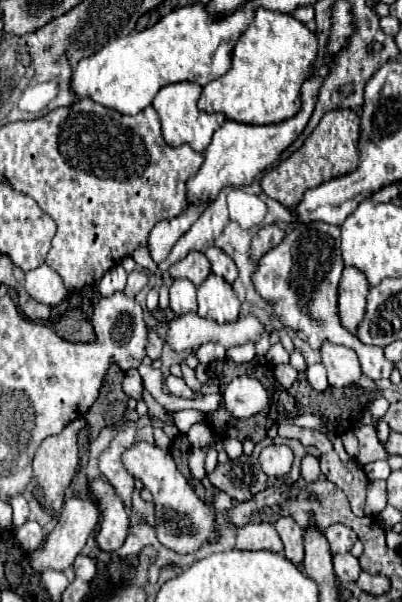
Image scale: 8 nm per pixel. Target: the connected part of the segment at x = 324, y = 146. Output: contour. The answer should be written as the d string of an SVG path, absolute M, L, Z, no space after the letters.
M335 109L325 113L317 129L305 139L303 147L297 149L289 159L281 161L281 165L265 173L265 177L261 179L263 193L289 209L297 207L307 189L319 187L325 181L355 171L355 167L359 165L357 141L359 141L359 115L355 111Z

